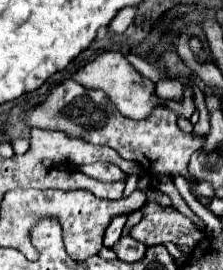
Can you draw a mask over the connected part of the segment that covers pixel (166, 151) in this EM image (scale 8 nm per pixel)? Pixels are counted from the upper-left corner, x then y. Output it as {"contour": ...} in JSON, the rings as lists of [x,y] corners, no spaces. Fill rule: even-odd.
{"contour":[[[66,79],[52,89],[52,93],[46,97],[44,103],[28,109],[24,113],[24,121],[30,127],[60,131],[64,135],[78,137],[96,145],[110,145],[120,153],[122,159],[134,159],[140,165],[154,163],[152,173],[156,175],[182,173],[188,177],[190,185],[194,185],[194,179],[190,179],[186,165],[190,155],[198,149],[198,143],[204,143],[204,137],[198,137],[194,133],[184,133],[176,123],[176,113],[168,107],[154,107],[154,111],[146,119],[132,121],[120,115],[118,109],[108,101],[108,97],[102,91],[90,91],[78,85],[76,81]]]}

